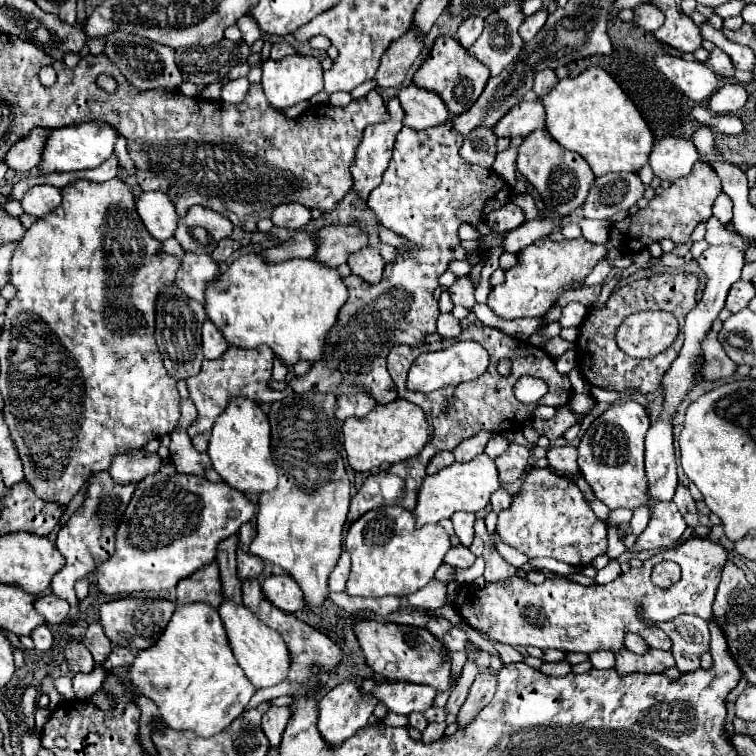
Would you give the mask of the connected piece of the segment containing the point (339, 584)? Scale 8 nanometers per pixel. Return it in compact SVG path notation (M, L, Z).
M342 551L334 571L330 573L328 589L330 591L344 591L346 589L346 581L348 581L348 573L350 573L350 555L348 555L348 551Z

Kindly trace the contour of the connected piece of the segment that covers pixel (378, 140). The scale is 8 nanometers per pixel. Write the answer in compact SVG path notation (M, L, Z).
M398 97L388 101L390 119L380 125L368 125L364 129L364 139L356 149L356 161L350 167L354 177L354 189L362 199L368 199L370 191L382 183L382 175L392 159L392 147L398 131L402 129L404 109Z

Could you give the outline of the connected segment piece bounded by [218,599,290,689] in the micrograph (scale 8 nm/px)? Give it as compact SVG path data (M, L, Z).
M224 599L224 603L218 607L218 611L220 611L222 623L226 627L230 647L238 659L238 665L244 669L246 677L250 679L250 683L256 689L266 689L266 687L284 683L288 679L288 671L290 671L290 649L288 649L284 637L280 633L276 633L276 629L262 623L244 605L236 605L236 603Z

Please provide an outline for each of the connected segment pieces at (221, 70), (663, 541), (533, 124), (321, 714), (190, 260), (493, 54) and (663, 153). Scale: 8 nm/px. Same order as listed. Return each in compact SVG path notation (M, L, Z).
M228 39L210 47L186 47L176 49L176 63L184 81L194 85L218 83L236 63L248 61L250 47L246 43L234 45Z
M652 503L652 517L643 534L636 540L632 551L640 553L658 547L668 547L676 539L682 537L686 529L686 521L678 513L674 503Z
M520 101L494 127L496 137L526 137L544 127L544 107L538 101Z
M344 681L330 689L318 703L318 731L330 749L352 737L372 715L376 701L362 695L358 683Z
M184 253L180 257L182 265L176 273L176 285L192 299L204 303L204 287L206 281L212 281L220 275L216 261L210 255L196 255L196 253Z
M514 1L492 13L484 21L482 35L468 49L470 55L474 55L480 63L484 63L492 71L492 77L502 73L504 67L512 63L514 57L524 47L524 41L518 35L518 27L524 21L520 5L522 5L520 1Z
M664 137L654 145L650 153L650 167L654 171L654 177L664 183L672 183L678 177L688 175L696 159L700 159L700 155L696 153L692 141Z

